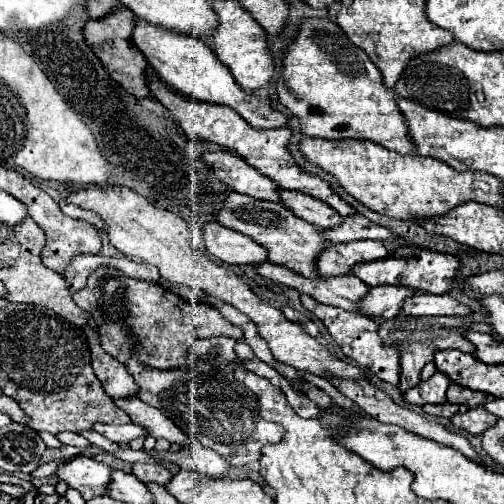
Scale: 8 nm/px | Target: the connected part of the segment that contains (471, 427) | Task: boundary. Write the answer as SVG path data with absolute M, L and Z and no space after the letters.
M478 406L478 408L468 408L462 414L456 414L452 418L452 424L460 430L470 432L470 434L482 434L484 430L488 430L496 424L496 416L492 416L482 406Z

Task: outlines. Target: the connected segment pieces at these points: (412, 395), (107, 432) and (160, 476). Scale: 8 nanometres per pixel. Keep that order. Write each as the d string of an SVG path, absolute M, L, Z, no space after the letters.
M436 372L430 380L420 382L404 394L404 400L410 404L442 404L446 400L446 390L450 386L450 378L444 372Z
M94 424L94 430L100 432L102 436L106 436L108 440L112 440L114 444L130 444L132 440L146 436L146 432L142 428L138 428L136 424L124 424L124 426Z
M132 464L132 474L142 482L142 484L158 484L158 486L166 486L168 480L172 478L172 474L156 464Z

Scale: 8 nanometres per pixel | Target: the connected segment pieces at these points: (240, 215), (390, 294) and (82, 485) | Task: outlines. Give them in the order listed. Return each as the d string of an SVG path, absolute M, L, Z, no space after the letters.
M230 192L228 200L226 200L226 208L218 214L218 222L222 226L232 228L236 232L242 232L242 234L250 236L252 240L256 240L258 244L262 244L268 250L268 260L272 264L284 266L284 268L294 270L302 276L320 278L318 256L328 248L328 242L324 238L326 230L322 230L314 224L308 224L306 220L302 220L294 212L290 212L286 206L256 200L256 198L246 196L246 194Z
M378 286L378 288L370 288L370 296L366 296L366 300L362 300L362 314L374 318L376 322L384 322L390 320L392 316L396 316L402 306L404 300L420 294L416 290L410 288L398 288L398 286Z
M76 456L64 466L56 470L56 476L64 480L68 486L76 488L84 500L90 500L94 496L102 496L108 492L112 476L112 468L96 462L88 456Z

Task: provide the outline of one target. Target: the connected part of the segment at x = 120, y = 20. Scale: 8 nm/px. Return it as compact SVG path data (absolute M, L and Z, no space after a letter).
M118 6L118 12L114 12L114 16L106 16L106 20L90 20L84 28L84 36L90 48L94 48L94 54L102 60L102 64L110 72L110 76L118 84L122 84L124 90L128 90L136 98L154 98L148 88L148 74L146 74L148 62L132 42L134 26L136 26L136 16L128 8Z

